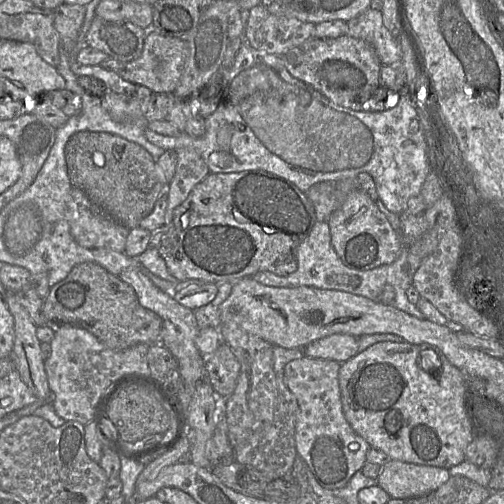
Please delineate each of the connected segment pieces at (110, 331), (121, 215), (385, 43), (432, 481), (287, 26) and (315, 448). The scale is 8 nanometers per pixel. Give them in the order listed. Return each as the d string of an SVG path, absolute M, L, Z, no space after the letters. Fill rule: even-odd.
M95 262L74 266L62 281L50 287L42 314L45 324L83 328L112 350L124 350L140 343L161 343L162 319L141 306L130 285Z
M78 132L69 137L65 154L72 186L81 189L98 208L128 229L139 227L167 187L160 180L156 160L139 144L117 135Z
M368 8L347 22L347 35L369 43L382 66L398 65L401 49L398 38L387 30L379 8Z
M391 460L382 466L376 480L390 498L411 499L430 494L449 478L446 468Z
M262 2L248 11L244 40L253 48L283 55L313 37L316 24L271 14Z
M304 356L287 363L283 371L285 383L299 406L295 427L297 454L306 463L317 483L329 490L346 486L367 462L366 454L371 448L345 418L339 387L340 365L335 360ZM353 442L359 444L356 451L349 450L349 444Z

